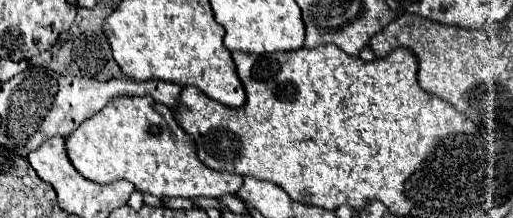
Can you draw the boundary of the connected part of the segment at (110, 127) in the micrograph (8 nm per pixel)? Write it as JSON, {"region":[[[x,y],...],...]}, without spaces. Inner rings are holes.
{"region":[[[150,95],[142,97],[116,97],[104,109],[94,113],[92,117],[84,119],[78,129],[74,129],[66,137],[66,155],[72,167],[86,179],[94,183],[112,183],[116,179],[130,181],[140,193],[156,195],[158,199],[164,197],[224,197],[234,195],[238,187],[242,187],[242,177],[224,171],[210,171],[198,163],[194,155],[194,143],[190,143],[190,135],[186,135],[174,121],[172,109],[164,107]]]}

